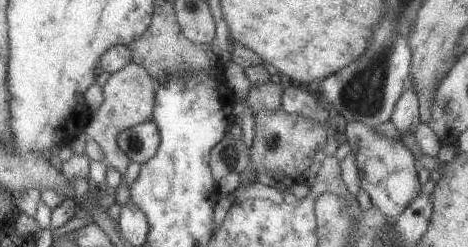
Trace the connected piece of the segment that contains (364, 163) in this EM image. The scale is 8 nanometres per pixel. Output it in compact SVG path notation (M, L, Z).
M361 122L346 123L346 136L351 154L355 155L360 187L371 198L373 206L389 219L396 219L421 193L417 178L416 158L401 139L394 139Z

